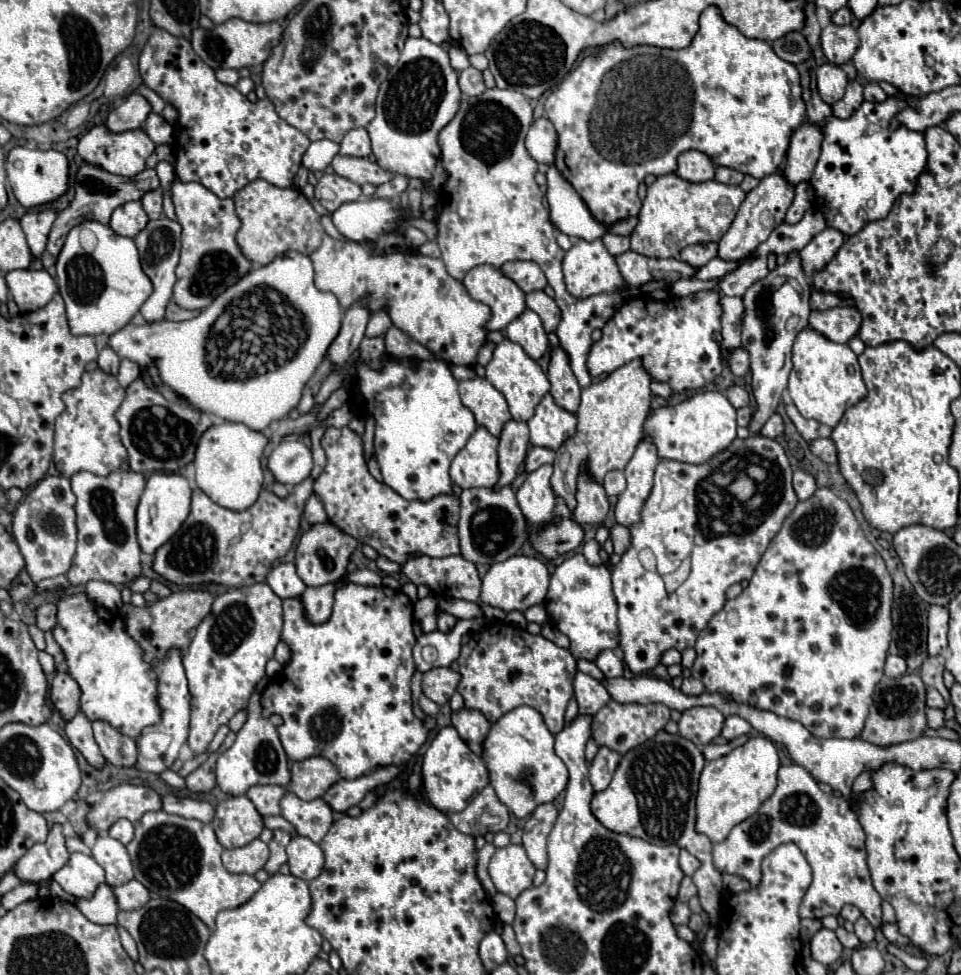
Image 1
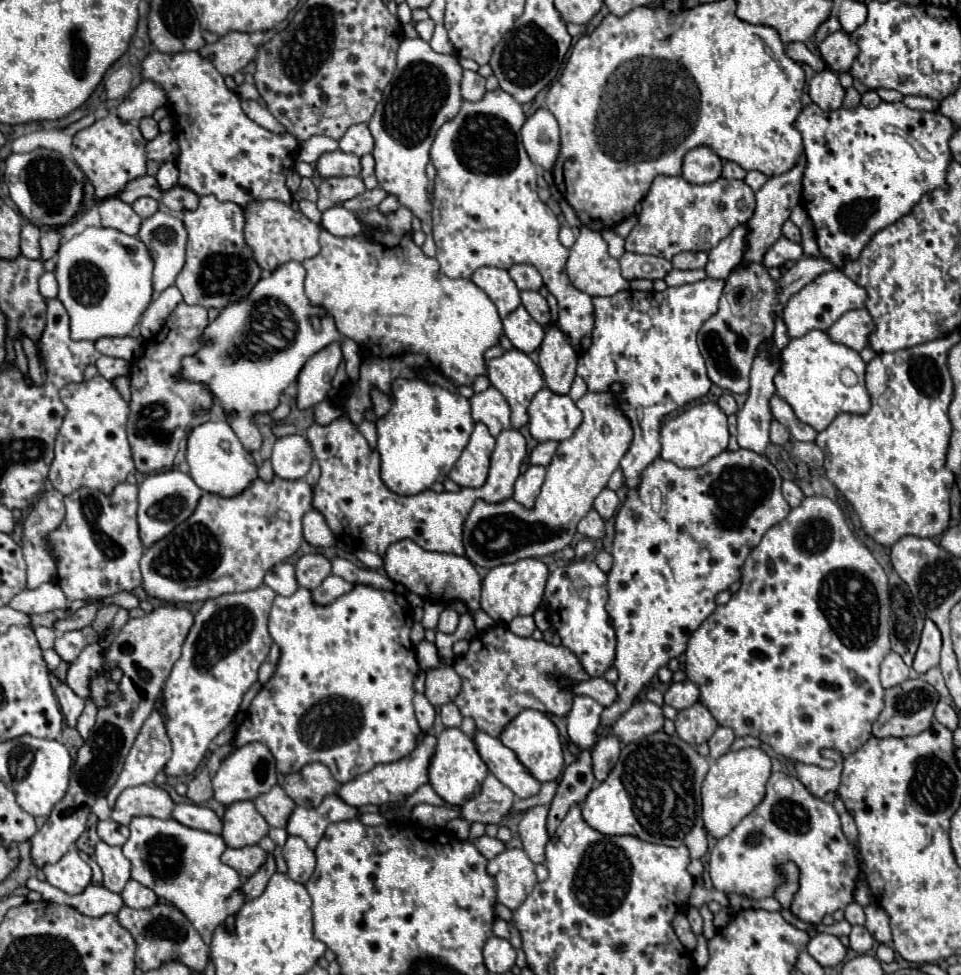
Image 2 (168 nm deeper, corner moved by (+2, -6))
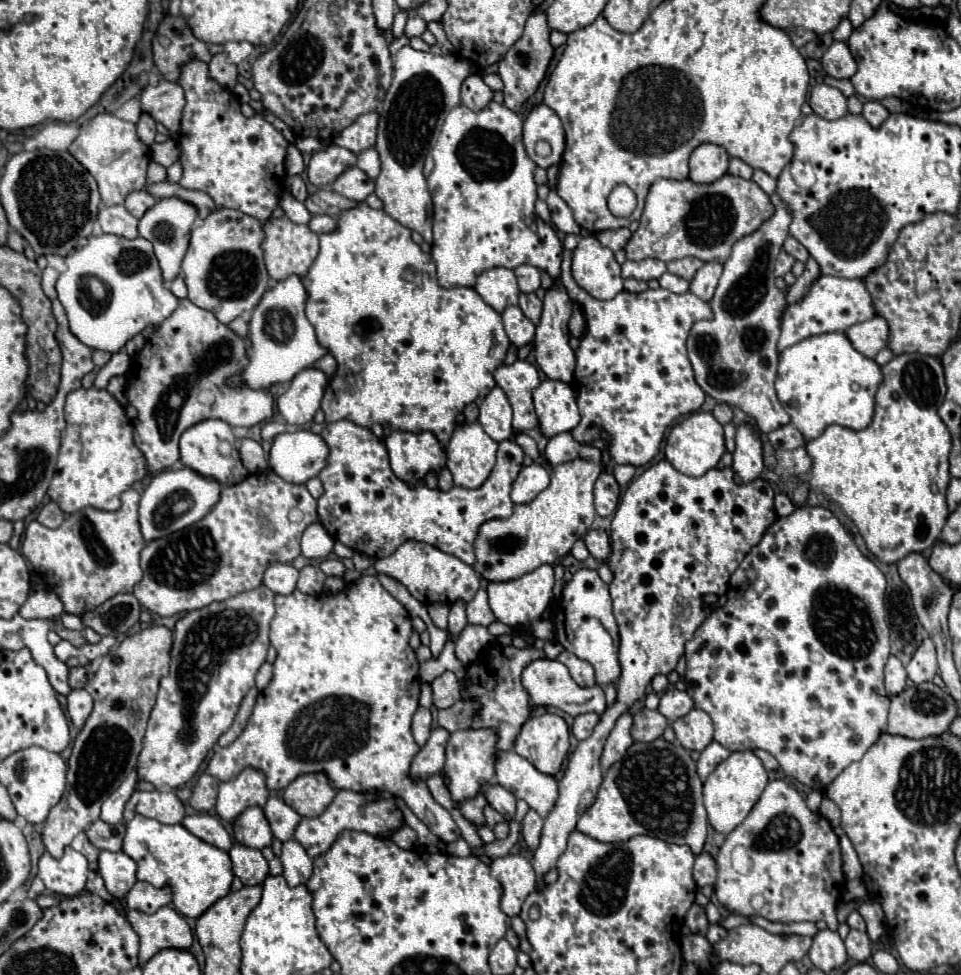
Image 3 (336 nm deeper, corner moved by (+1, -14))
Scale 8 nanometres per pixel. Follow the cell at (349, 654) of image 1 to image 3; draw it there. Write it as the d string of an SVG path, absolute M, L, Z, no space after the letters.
M370 574L360 576L356 582L332 596L308 596L298 590L288 596L278 594L276 616L270 626L270 644L278 652L272 664L274 676L258 694L254 712L242 734L230 746L214 752L206 772L220 782L228 782L250 766L264 772L268 790L284 790L300 774L324 772L330 786L336 790L386 790L401 797L432 834L446 844L456 842L460 838L460 830L450 812L430 798L424 781L410 776L412 758L420 750L410 732L410 722L420 696L418 660L408 644L410 634L412 622L406 608L382 588L376 576Z

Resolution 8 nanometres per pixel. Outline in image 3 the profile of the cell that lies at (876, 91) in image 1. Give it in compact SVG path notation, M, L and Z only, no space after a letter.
M868 100L868 102L864 102L862 116L864 116L874 128L878 128L878 126L890 116L890 112L888 112L880 102L876 102L876 100Z

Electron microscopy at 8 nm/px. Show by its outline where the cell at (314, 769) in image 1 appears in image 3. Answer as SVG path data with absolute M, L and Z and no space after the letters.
M322 772L302 774L284 790L282 800L300 816L320 816L334 800L336 790Z

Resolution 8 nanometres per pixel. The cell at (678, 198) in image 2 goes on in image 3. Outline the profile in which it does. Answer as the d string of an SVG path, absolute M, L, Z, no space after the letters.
M724 174L710 184L696 184L686 180L658 178L652 182L646 206L640 216L640 226L626 244L628 260L656 258L672 262L684 256L700 258L702 262L726 262L736 240L756 232L774 214L770 196L752 180Z

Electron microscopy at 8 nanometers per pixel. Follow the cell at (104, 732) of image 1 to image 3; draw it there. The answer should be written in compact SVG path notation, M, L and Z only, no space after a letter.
M72 688L68 694L68 714L72 724L80 730L86 722L86 716L92 712L92 696L84 688Z

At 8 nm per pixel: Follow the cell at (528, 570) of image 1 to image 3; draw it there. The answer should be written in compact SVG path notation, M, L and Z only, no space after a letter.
M544 564L536 568L534 572L528 572L516 580L508 582L492 582L488 584L488 598L490 598L490 608L496 616L496 620L508 624L508 626L520 626L534 622L542 616L542 612L550 606L554 598L554 570L550 564Z

